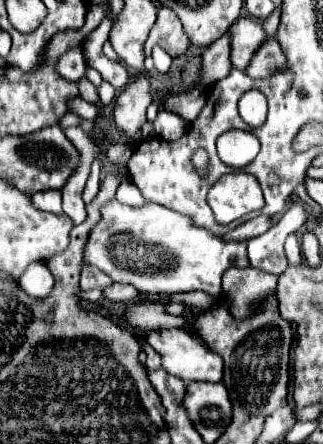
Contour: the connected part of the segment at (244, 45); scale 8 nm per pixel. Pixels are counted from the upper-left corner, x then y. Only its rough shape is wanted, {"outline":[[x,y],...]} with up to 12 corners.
{"outline":[[241,17],[231,27],[231,63],[245,71],[267,35],[261,23]]}

